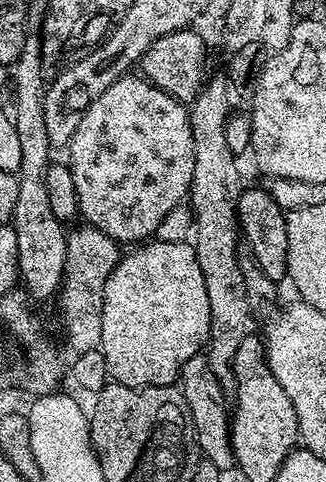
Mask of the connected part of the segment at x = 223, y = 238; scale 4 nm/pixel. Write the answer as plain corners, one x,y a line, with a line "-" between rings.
209,78
190,103
188,116
194,137
190,204
192,203
192,219
196,222
194,246
198,269
202,269
202,281
206,281
206,297
210,300
210,335
206,354
210,369
214,369
214,377
218,377
225,396
232,397
236,393
232,373
234,352
246,336
253,334
254,318
250,304
246,301
246,284
238,269
236,202
242,190
242,182
240,183
240,171
236,168
238,157
230,145
226,145
225,127
230,114
230,87
223,78
220,79

